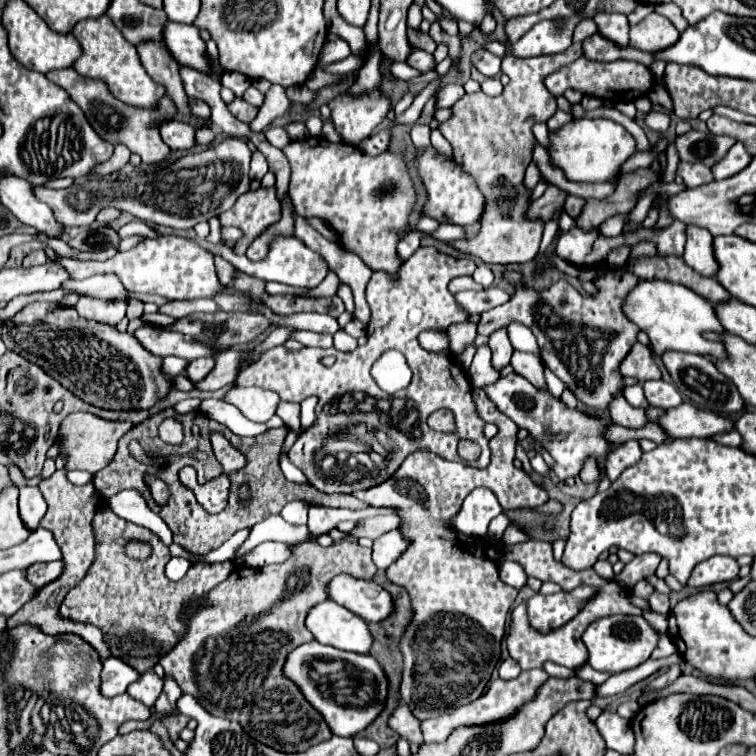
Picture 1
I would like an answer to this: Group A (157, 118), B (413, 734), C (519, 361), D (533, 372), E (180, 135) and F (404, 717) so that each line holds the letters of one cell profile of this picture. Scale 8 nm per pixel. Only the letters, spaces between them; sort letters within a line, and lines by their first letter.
A
B F
C D
E

